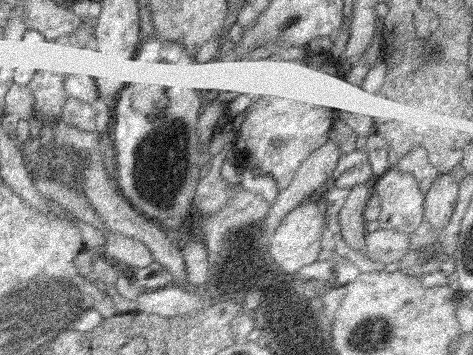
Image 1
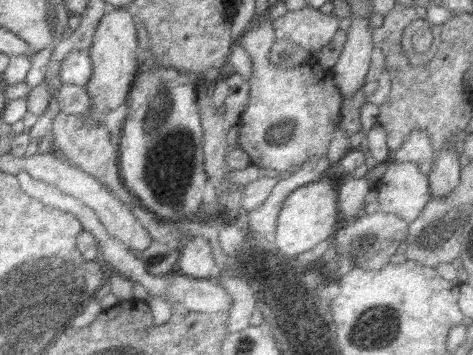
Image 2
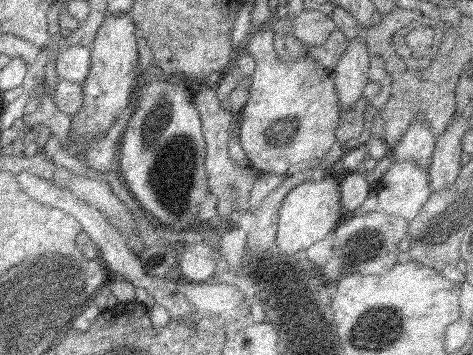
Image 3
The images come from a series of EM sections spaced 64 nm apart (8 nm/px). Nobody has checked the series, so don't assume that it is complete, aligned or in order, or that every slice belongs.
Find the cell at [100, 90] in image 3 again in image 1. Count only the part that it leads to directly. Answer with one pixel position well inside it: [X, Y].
[119, 32]

